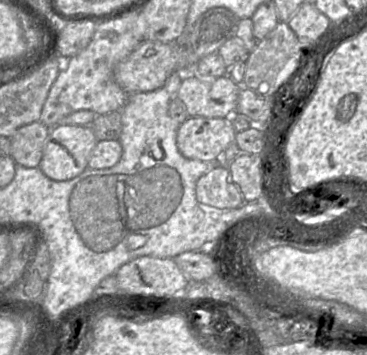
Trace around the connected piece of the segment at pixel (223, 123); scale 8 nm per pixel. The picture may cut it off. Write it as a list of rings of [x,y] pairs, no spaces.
[[[192,116],[178,128],[177,148],[187,159],[219,161],[226,148],[235,142],[235,136],[230,117]]]

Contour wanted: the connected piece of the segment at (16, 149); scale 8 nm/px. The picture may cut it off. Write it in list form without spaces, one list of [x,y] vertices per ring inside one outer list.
[[[40,121],[20,127],[11,140],[11,157],[26,168],[39,167],[50,128]]]

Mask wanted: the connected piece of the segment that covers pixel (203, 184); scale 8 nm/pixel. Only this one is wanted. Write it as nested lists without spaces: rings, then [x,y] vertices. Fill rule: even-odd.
[[[220,164],[198,179],[196,198],[202,204],[219,209],[237,208],[249,203],[244,201],[233,183],[227,164]]]

